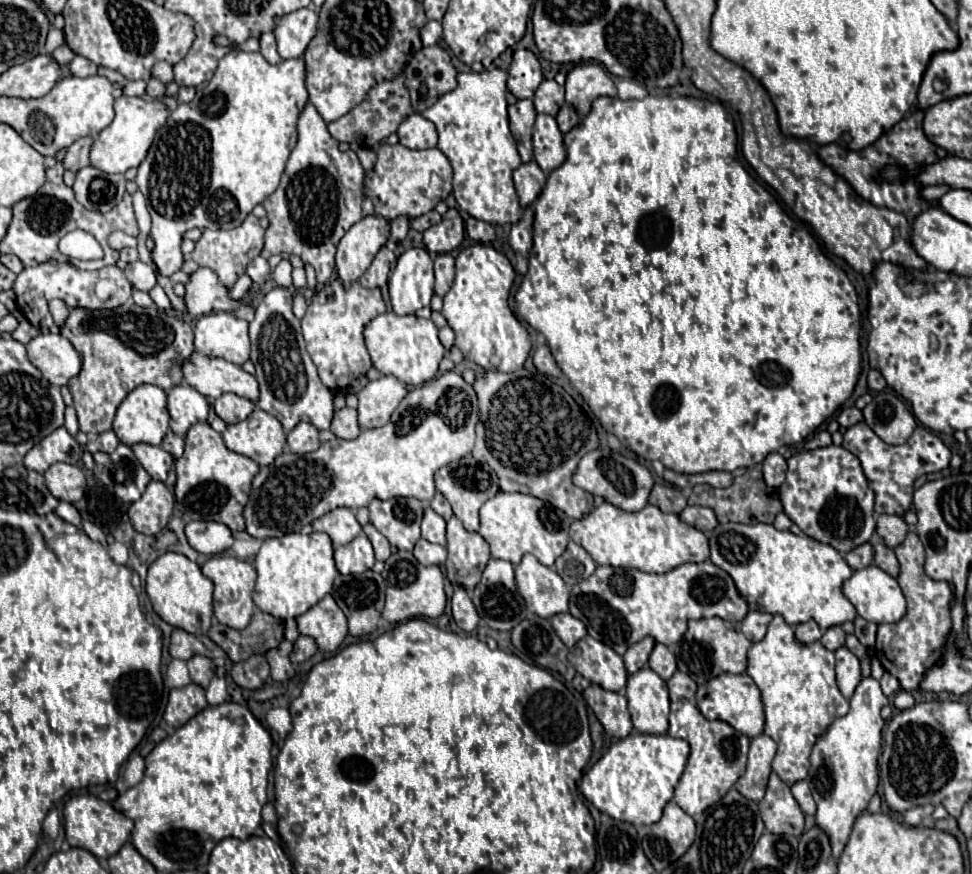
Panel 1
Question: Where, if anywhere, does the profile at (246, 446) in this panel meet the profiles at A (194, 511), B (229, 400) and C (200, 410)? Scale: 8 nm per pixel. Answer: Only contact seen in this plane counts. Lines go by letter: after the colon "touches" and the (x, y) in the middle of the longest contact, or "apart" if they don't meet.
A: touches (238, 452)
B: touches (245, 419)
C: apart

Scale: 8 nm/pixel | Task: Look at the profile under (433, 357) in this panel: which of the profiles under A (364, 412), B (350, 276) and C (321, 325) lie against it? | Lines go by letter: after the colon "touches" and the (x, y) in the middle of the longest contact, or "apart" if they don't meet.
A: touches (397, 378)
B: apart
C: touches (364, 338)

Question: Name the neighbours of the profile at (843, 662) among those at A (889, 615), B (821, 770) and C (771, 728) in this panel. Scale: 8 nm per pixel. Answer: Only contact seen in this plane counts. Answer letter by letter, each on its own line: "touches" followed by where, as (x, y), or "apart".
A: apart
B: touches (855, 689)
C: touches (836, 679)

